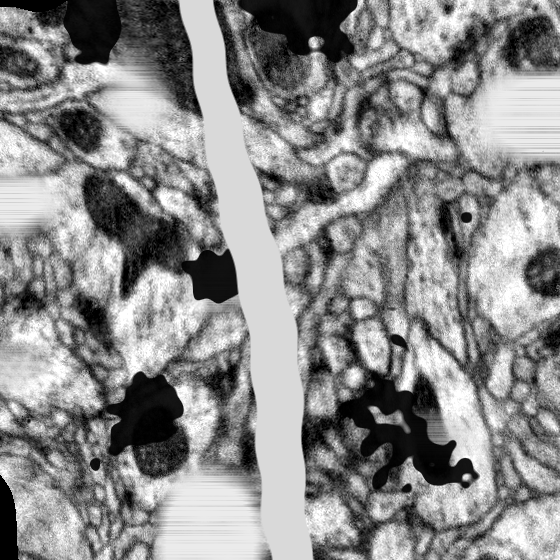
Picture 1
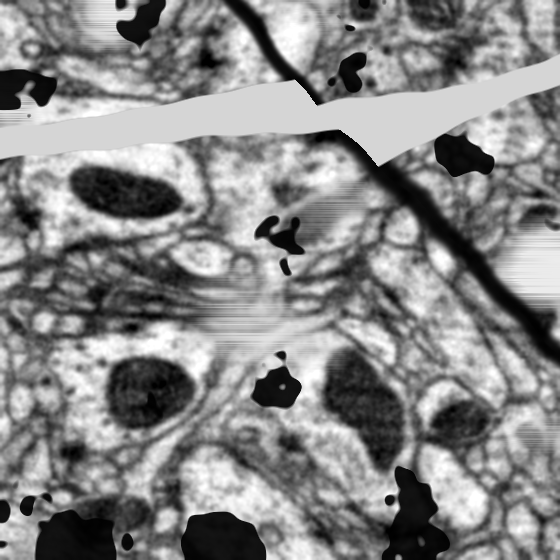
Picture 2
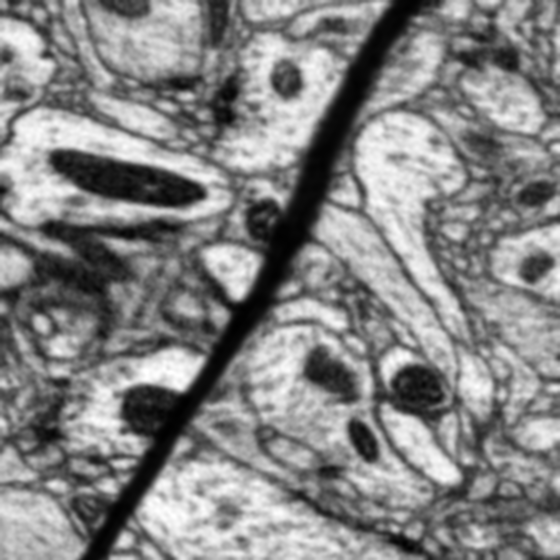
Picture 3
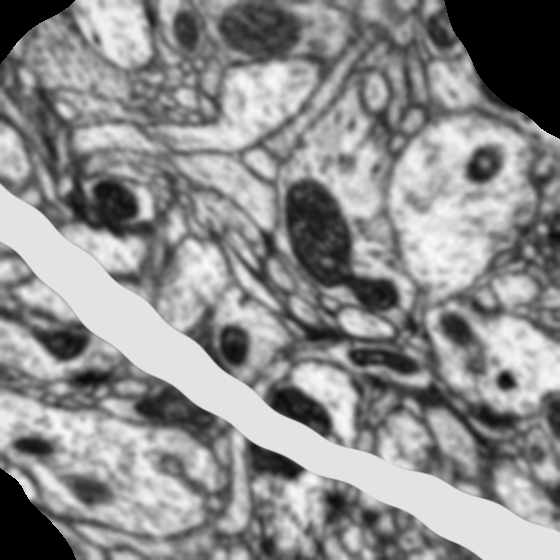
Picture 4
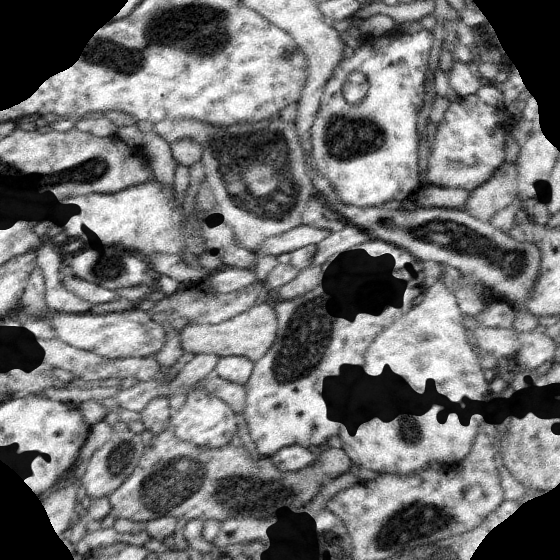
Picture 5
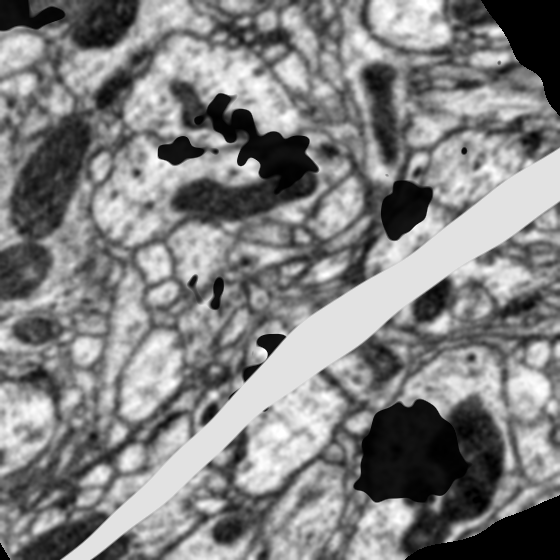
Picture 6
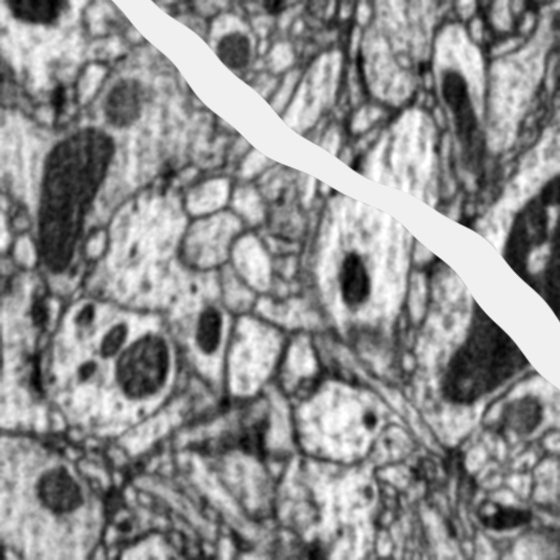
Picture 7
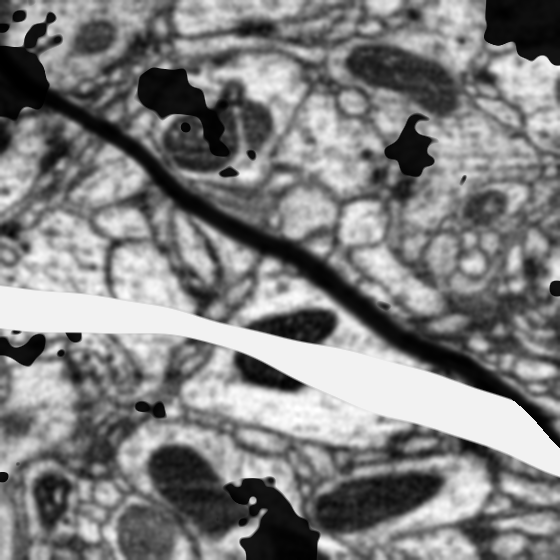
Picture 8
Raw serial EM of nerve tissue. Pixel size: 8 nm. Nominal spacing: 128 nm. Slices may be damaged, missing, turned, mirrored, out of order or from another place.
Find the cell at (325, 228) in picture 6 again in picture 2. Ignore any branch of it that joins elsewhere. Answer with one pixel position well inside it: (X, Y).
(209, 259)

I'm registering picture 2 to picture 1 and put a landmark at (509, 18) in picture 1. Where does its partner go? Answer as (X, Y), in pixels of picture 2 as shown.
(463, 25)

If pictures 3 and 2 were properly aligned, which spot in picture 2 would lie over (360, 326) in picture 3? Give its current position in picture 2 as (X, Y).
(401, 351)

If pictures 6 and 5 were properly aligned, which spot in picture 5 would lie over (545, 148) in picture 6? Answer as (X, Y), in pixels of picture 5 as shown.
(513, 92)

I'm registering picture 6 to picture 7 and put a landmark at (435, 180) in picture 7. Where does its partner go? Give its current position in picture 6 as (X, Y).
(311, 451)

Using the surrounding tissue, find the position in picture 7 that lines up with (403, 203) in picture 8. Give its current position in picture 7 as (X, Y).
(192, 169)

